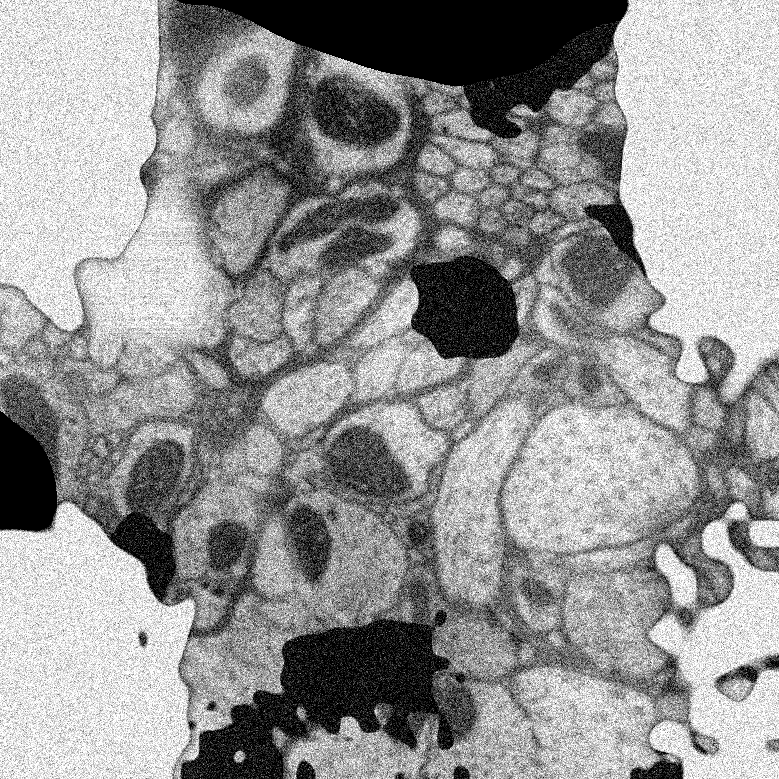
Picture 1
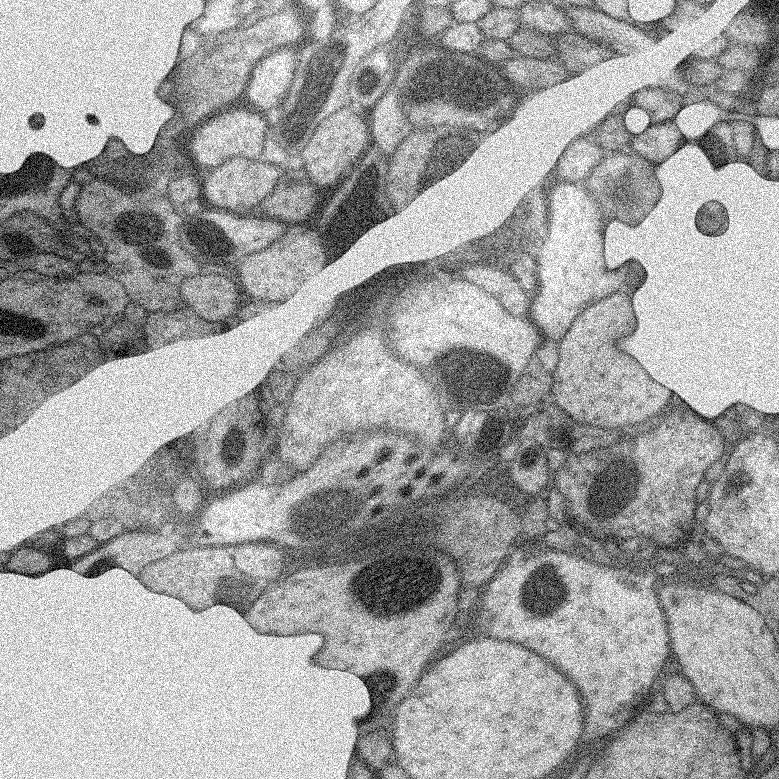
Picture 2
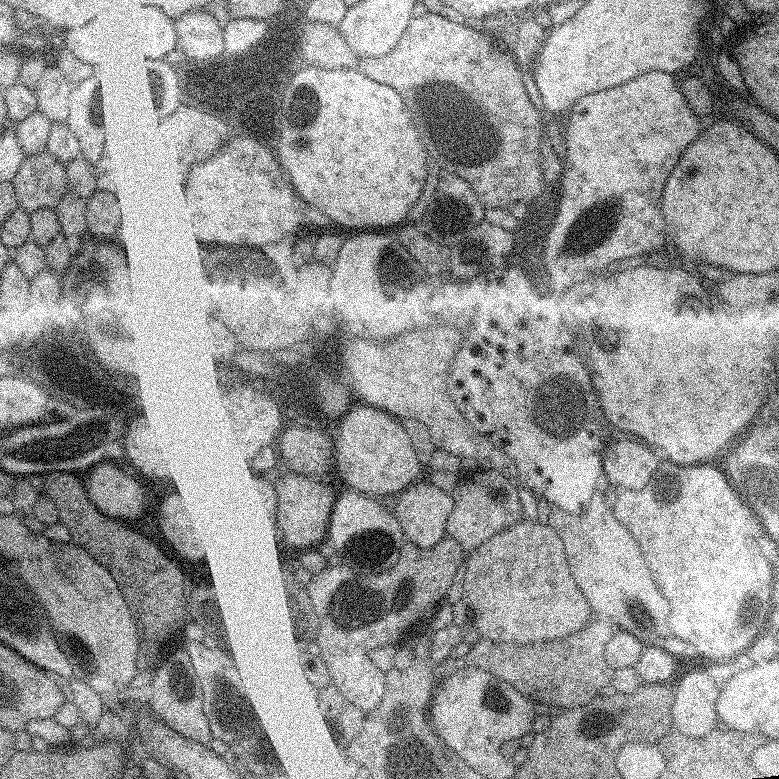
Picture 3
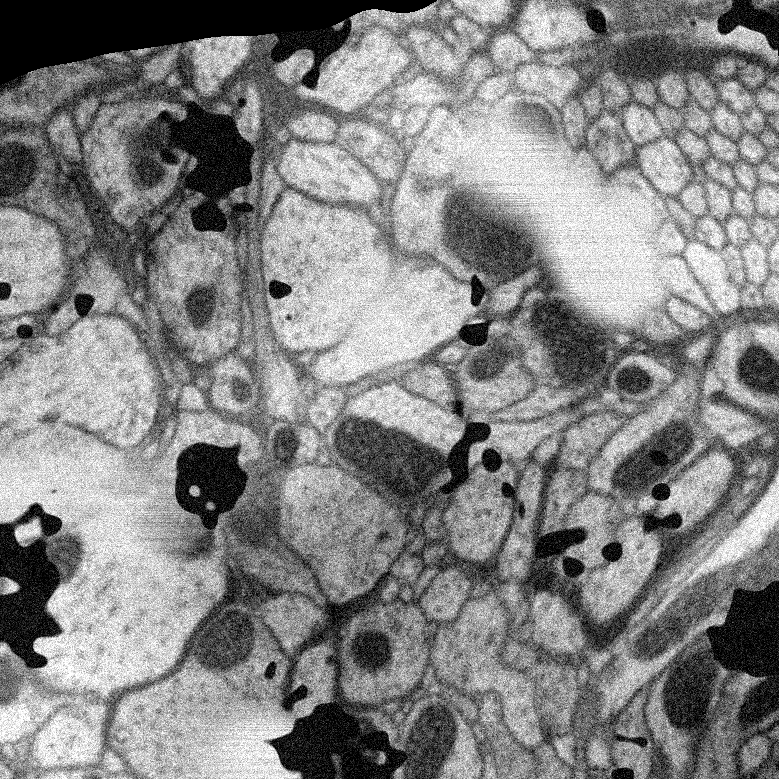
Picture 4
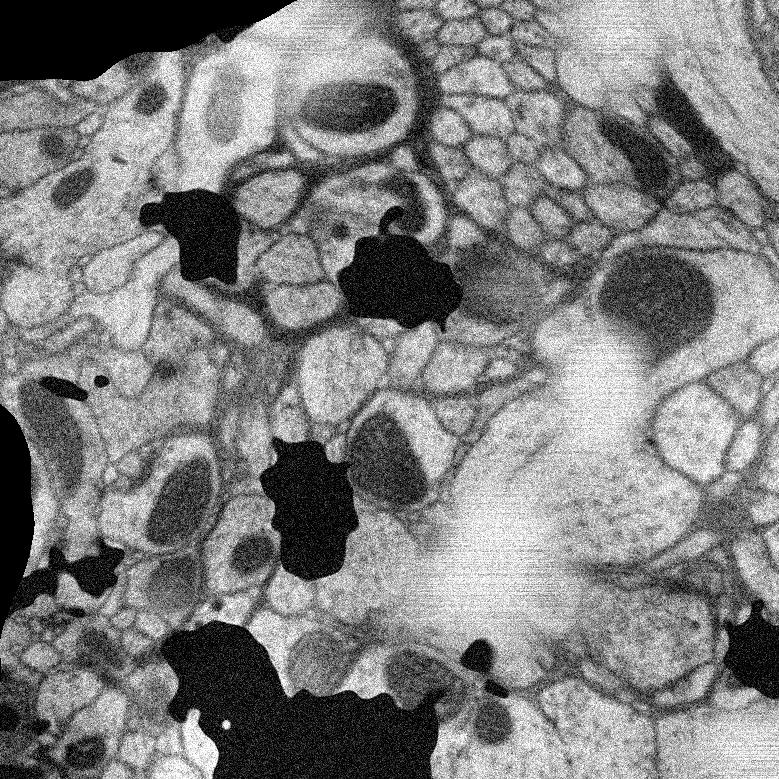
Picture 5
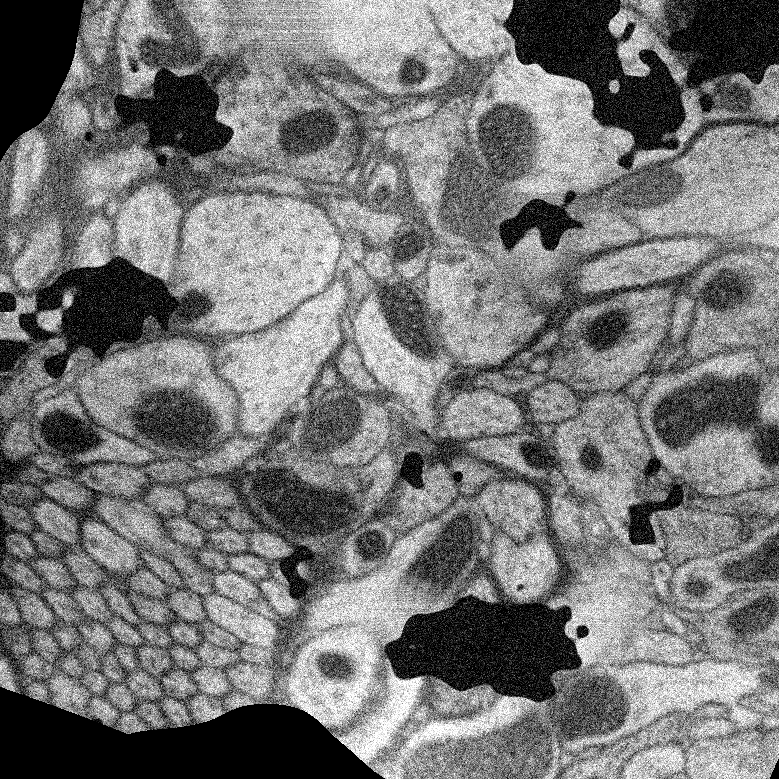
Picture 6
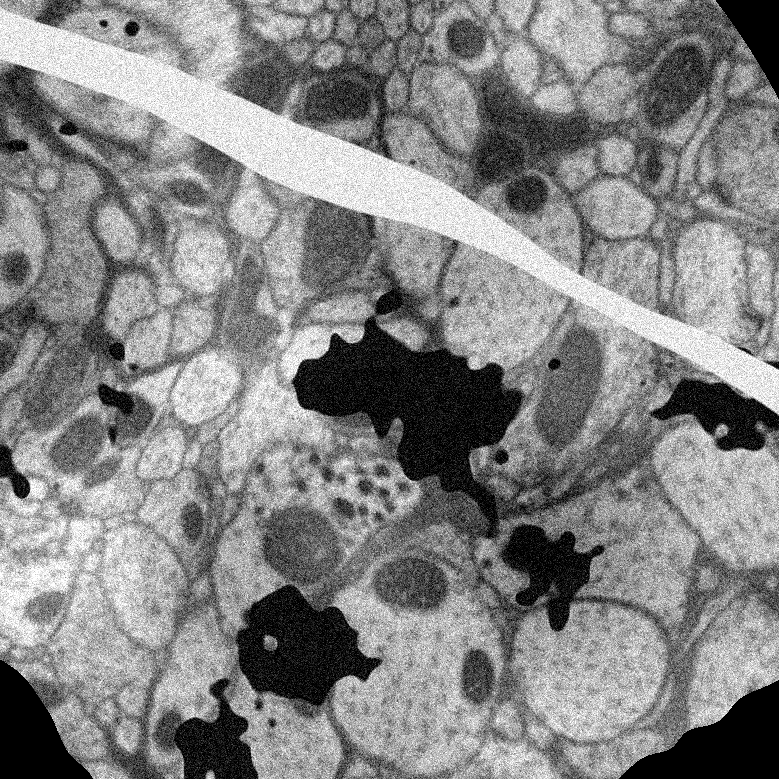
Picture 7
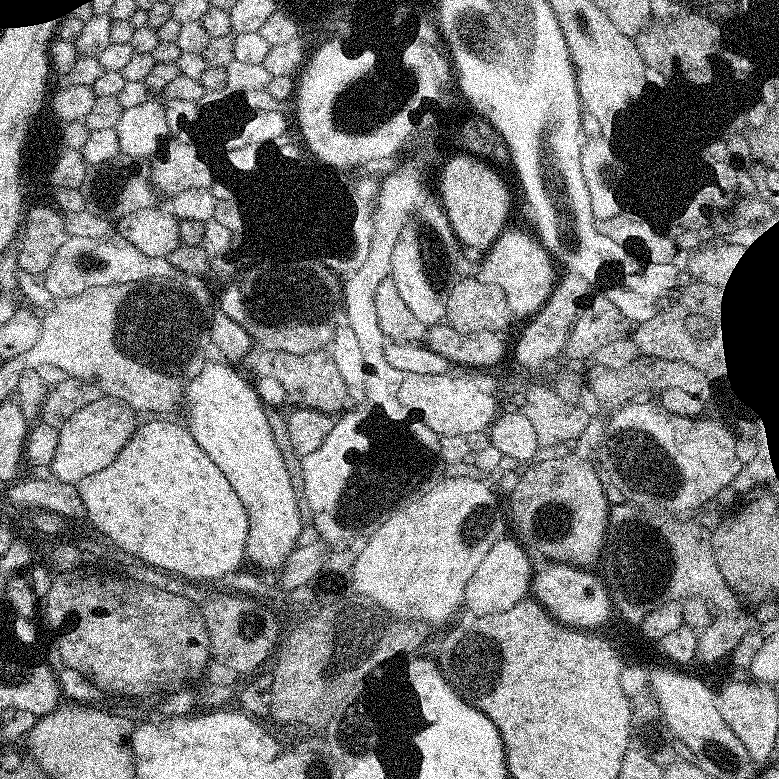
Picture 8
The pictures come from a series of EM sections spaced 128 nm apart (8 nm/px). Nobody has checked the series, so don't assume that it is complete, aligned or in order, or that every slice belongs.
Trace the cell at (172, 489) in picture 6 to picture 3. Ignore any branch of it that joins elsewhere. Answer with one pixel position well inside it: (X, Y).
(40, 182)

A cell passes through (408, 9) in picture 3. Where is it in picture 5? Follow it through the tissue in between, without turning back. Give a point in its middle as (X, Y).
(698, 435)

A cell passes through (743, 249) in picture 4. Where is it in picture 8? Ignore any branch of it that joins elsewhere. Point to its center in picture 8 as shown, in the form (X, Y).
(241, 78)

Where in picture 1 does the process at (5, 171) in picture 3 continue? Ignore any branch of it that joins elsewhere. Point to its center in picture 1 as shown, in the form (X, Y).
(570, 107)

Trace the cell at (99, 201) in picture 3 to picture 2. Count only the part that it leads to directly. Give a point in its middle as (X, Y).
(576, 164)

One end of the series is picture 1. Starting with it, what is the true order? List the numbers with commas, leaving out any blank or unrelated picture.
1, 5, 8, 4, 6, 2, 7, 3

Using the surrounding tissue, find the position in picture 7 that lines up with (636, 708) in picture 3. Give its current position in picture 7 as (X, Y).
(86, 729)

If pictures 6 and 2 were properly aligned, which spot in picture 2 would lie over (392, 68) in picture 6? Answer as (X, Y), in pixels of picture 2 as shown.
(559, 591)

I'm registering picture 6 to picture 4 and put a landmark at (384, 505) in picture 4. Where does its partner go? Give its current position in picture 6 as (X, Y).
(468, 339)

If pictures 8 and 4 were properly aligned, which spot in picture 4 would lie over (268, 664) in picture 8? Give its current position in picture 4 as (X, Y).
(208, 413)

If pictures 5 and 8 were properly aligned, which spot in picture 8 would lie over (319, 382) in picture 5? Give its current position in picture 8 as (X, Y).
(475, 408)

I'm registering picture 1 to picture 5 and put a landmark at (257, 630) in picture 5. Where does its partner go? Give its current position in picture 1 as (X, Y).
(252, 621)

